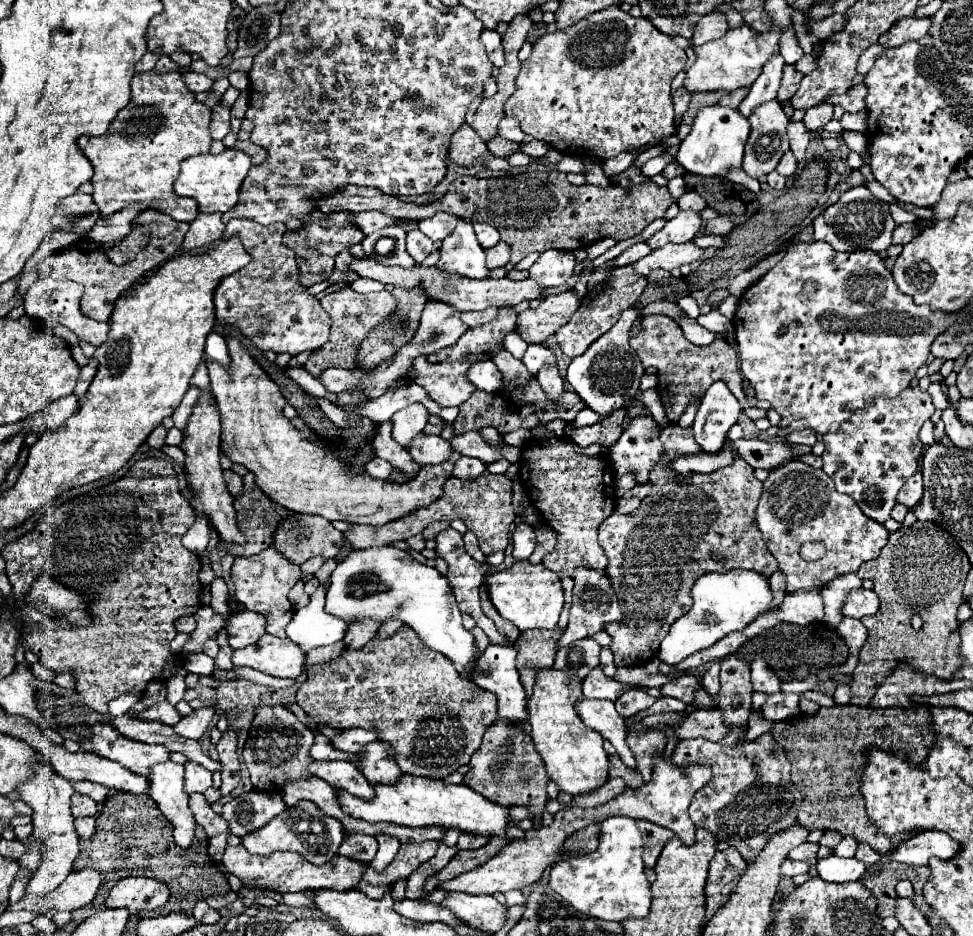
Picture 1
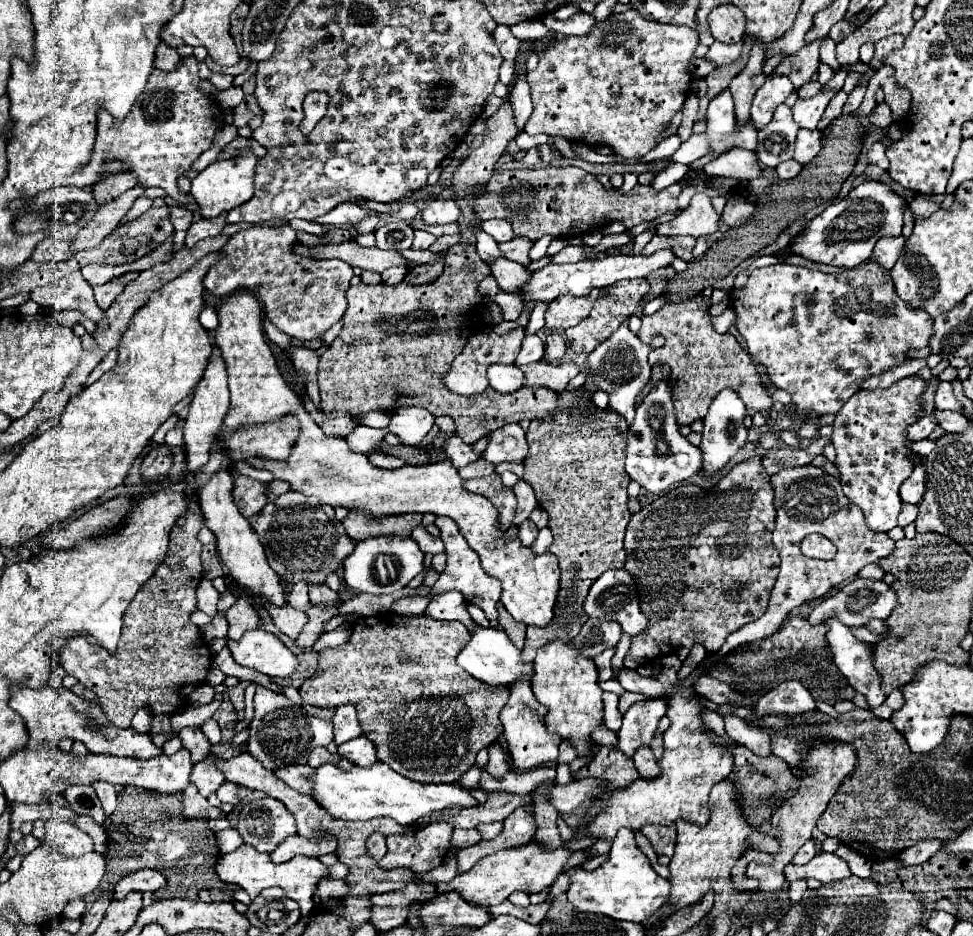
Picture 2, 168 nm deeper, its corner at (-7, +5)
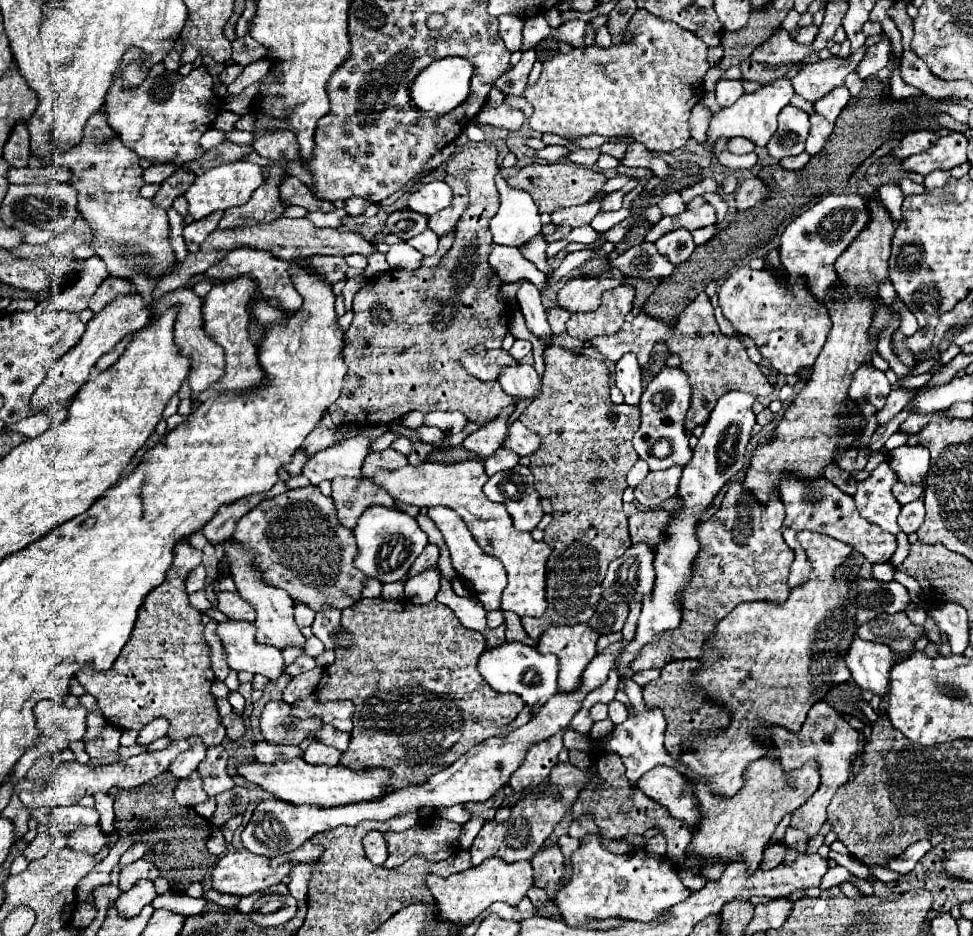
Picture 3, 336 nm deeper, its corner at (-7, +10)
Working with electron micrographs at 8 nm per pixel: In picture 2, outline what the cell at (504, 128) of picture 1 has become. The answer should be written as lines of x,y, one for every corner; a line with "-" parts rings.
519,75
519,77
515,79
515,83
511,85
509,99
511,99
511,103
513,103
517,129
523,131
529,115
533,113
533,103
531,103
531,95
529,95
529,87
527,87
527,81
525,81
525,75

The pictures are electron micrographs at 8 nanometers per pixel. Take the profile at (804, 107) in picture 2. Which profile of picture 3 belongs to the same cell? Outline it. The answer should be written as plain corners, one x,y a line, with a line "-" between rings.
863,44
857,52
851,52
847,58
831,56
827,60
803,64
799,72
791,78
795,94
803,96
809,102
819,100
823,94
829,94
829,90
843,84
845,76
857,68
861,58
865,56
865,50
867,46

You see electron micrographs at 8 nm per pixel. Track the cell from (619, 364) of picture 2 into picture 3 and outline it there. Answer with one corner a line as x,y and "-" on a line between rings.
627,354
627,356
623,356
617,362
615,384
623,392
625,404
639,406
641,392
643,392
643,386
641,386
641,366
637,364
637,358
633,354

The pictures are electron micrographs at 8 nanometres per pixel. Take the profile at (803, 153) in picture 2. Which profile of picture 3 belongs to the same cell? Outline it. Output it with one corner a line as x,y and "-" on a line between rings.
813,114
811,116
811,132
809,132
809,138
805,142
805,150
809,154
817,154
823,150
829,134
833,130
833,124
829,120
825,120
823,116
819,114

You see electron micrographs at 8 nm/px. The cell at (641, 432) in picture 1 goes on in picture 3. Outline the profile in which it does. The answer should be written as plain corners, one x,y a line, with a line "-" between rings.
665,366
643,390
641,396
641,426
633,436
633,448
639,458
649,464
649,470
667,470
675,464
685,466
691,460
689,438
685,436
683,420
689,410
691,400
691,382
687,372
681,368

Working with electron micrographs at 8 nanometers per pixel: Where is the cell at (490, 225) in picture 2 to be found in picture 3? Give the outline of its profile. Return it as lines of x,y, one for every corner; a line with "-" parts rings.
501,174
497,176
497,190
501,194
501,206
489,226
493,242
519,248
541,232
539,210
525,190
511,188

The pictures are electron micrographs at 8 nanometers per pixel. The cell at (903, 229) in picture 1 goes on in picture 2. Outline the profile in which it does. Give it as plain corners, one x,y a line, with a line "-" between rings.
917,195
911,205
909,205
913,217
927,217
931,215
935,209
939,209
939,203
933,203
933,201
925,201
923,195

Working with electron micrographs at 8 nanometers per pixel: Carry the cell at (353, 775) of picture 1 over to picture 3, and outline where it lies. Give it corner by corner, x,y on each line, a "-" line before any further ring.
311,742
311,746
303,754
303,760
309,764
335,766
335,764
339,764
339,756
341,756
339,750
335,750
331,746
323,746
321,742

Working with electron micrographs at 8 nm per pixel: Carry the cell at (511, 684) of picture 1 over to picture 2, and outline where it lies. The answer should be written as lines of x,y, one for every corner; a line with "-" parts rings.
519,679
509,687
509,701
501,709
501,723
503,723
503,735
507,741
507,749
513,757
513,767
517,771
535,769
541,765
549,765
557,761
557,747
561,739
555,739
555,735
547,733
543,727
543,705
537,703
531,691
531,683
527,679

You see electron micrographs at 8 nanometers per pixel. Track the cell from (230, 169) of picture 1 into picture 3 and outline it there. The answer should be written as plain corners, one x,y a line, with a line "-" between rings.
237,160
231,164
211,168
205,174
201,174
185,192
185,198
189,202
187,212
193,220
199,220
199,218
209,216
215,210
227,210
231,206
241,206
251,198
253,190
259,188
263,182
265,182
265,178
261,174
261,166
245,162
245,160

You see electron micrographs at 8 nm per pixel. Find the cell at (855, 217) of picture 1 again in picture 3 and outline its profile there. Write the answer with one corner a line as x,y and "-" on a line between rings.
847,194
847,196
827,196
821,202
817,202
813,208
803,212
799,218
795,218
781,236
781,264
787,272
787,282
803,280
805,286
823,302
825,290
831,286
831,282
837,280
835,274
835,260
843,254
843,250
853,242
853,238
863,230
863,226
869,222
869,210
867,202
871,196
859,196
859,194

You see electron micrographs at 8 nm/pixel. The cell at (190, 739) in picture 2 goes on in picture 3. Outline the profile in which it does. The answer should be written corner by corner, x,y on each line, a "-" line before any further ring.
189,738
187,742
189,742
189,750
179,754
167,768
167,772
177,780
187,778
197,768
197,764
205,758
207,752
207,748
203,746
203,742
199,742
199,738

